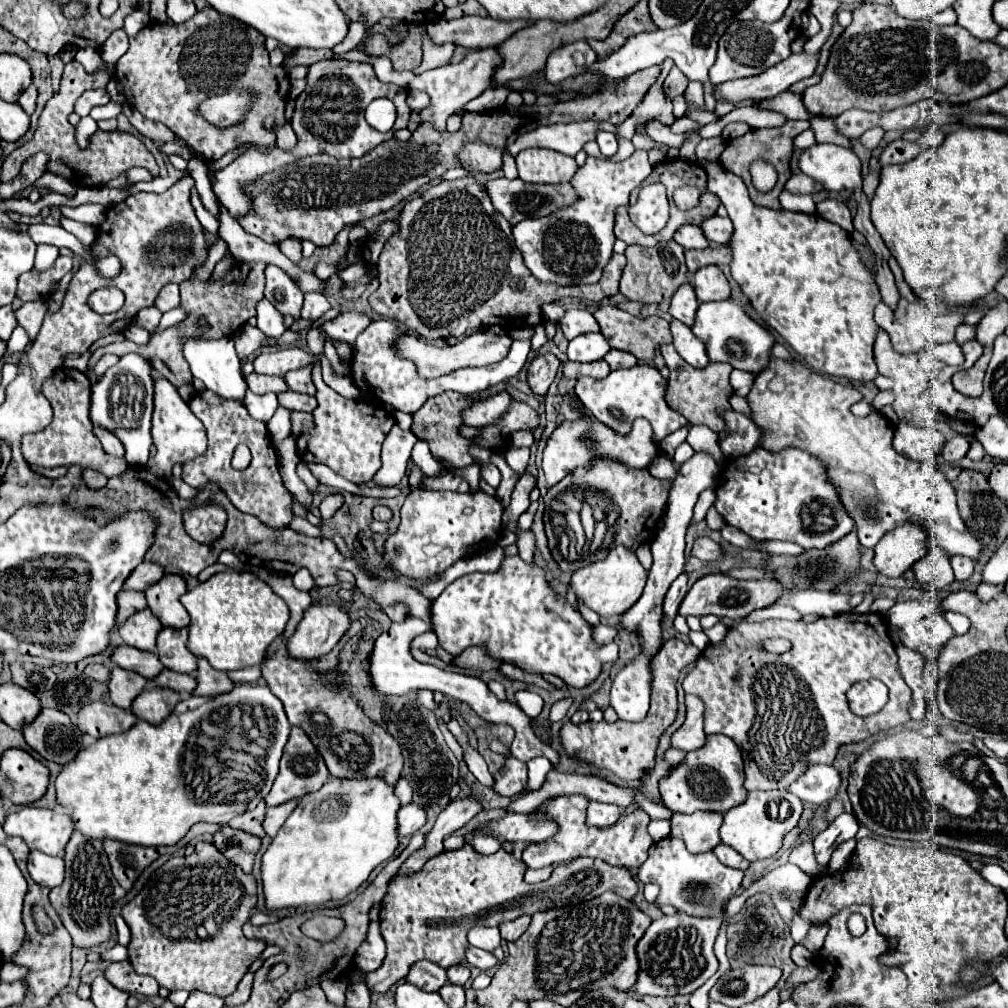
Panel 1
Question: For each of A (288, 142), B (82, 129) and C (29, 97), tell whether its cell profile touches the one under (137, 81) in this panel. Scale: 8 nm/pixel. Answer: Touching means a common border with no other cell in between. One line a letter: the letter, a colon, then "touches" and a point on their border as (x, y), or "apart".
A: touches (275, 135)
B: apart
C: apart

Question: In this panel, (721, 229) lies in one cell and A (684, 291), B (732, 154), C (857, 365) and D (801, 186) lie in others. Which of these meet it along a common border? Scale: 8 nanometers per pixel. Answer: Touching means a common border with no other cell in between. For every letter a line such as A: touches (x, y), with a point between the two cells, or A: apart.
A: apart
B: apart
C: touches (732, 228)
D: apart

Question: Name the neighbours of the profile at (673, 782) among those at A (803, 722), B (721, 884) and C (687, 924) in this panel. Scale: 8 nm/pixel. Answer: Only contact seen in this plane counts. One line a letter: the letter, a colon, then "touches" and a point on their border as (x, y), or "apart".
A: touches (740, 752)
B: apart
C: apart

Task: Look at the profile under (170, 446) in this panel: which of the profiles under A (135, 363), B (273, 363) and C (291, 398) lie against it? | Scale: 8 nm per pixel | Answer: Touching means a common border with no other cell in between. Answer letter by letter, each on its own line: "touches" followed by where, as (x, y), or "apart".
A: touches (152, 411)
B: apart
C: apart

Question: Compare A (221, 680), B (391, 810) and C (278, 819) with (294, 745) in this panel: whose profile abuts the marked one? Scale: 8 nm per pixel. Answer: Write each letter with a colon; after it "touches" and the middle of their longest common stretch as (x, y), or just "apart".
A: apart
B: touches (315, 790)
C: touches (283, 802)

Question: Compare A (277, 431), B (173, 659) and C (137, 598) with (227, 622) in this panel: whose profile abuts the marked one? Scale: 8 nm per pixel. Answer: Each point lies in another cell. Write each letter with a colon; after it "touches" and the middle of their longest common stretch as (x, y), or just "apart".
A: apart
B: touches (188, 647)
C: apart

